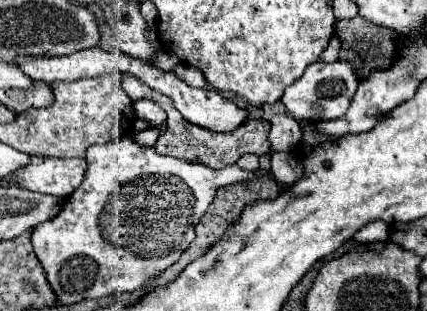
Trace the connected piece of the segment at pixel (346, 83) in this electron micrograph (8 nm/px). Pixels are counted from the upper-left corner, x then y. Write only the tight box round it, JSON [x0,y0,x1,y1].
[281,61,359,121]

